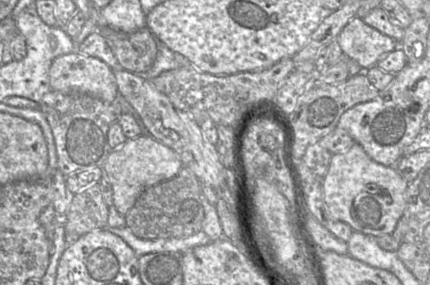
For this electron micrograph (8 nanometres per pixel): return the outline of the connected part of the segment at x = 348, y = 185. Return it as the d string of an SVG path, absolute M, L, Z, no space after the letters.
M355 143L348 151L331 157L323 182L324 214L348 224L355 232L373 237L392 234L405 209L407 186L394 167L375 162Z

